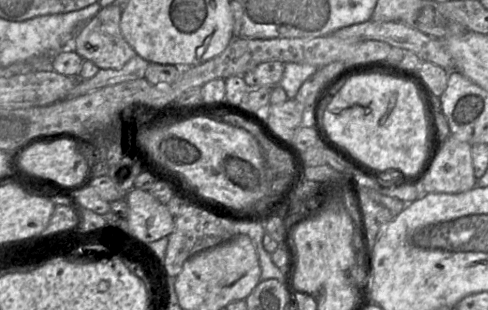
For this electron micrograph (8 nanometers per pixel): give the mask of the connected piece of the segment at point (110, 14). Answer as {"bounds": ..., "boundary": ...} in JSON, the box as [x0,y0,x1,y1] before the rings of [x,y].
{"bounds":[72,6,136,69],"boundary":[[[105,6],[77,32],[72,49],[83,59],[93,62],[99,69],[119,69],[136,52],[125,41],[120,30],[122,6]]]}

